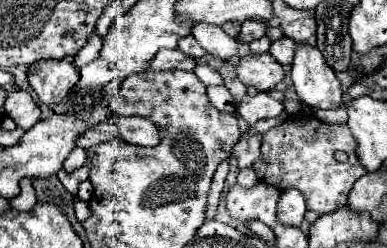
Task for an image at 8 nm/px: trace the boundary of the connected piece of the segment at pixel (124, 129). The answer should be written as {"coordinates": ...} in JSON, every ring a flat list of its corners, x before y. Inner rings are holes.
{"coordinates":[[119,117,116,121,119,135,139,147,155,147,161,143,161,129,145,117]]}

